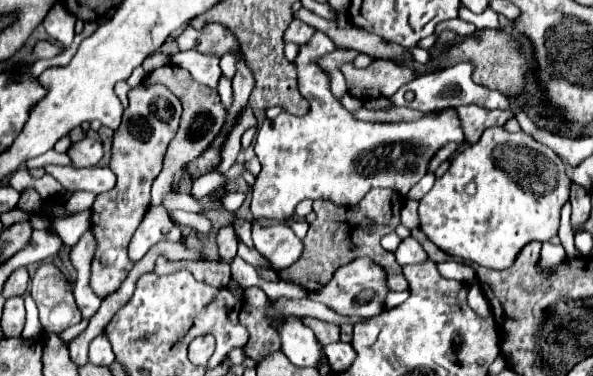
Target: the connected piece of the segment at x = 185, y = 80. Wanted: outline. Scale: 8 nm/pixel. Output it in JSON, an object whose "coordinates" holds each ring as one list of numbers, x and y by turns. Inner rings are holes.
{"coordinates":[[167,64,167,66,161,66,161,68,155,68,145,80,143,80,145,86,151,86,151,84,163,84,167,86,183,104,183,116,181,116,181,126,179,126,179,136,173,138,173,142,169,144,167,148,167,154,165,154,165,160,163,160,163,170,161,170,161,180,157,186,161,186,161,190,167,186,163,182,163,178,173,178,177,170,181,170,187,162,191,162,193,158,197,158,201,154,201,150,205,150,213,138,219,134,221,126,225,124,225,114,227,110,223,108,221,100,219,100,219,94,215,94,215,90,203,86,203,84,197,84,191,74,179,66,173,66,173,64]]}

